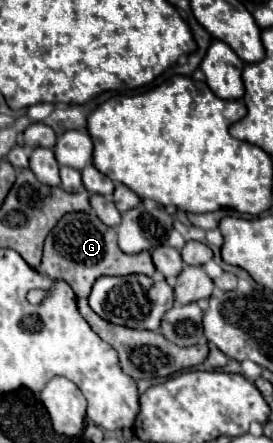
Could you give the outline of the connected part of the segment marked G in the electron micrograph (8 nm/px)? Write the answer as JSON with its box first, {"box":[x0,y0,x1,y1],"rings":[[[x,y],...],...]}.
{"box":[38,211,156,297],"rings":[[[92,211],[88,213],[68,213],[64,215],[56,227],[48,233],[44,243],[42,265],[38,267],[40,275],[46,275],[54,281],[66,281],[76,297],[88,297],[94,281],[102,275],[130,275],[144,273],[148,277],[156,275],[156,267],[152,267],[152,257],[148,251],[140,251],[136,255],[126,255],[120,251],[116,243],[116,231],[104,225]]]}

